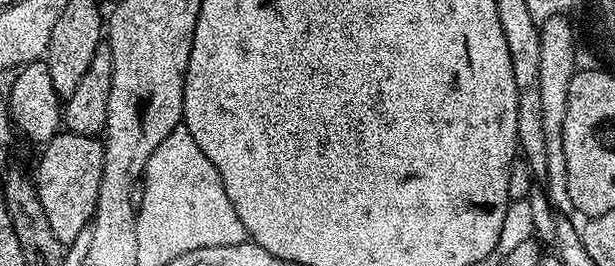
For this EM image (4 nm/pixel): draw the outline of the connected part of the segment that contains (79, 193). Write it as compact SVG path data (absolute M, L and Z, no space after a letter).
M60 131L42 149L39 166L33 172L35 190L53 235L57 235L61 244L67 247L95 215L97 191L101 187L101 167L105 163L103 142L99 137Z

